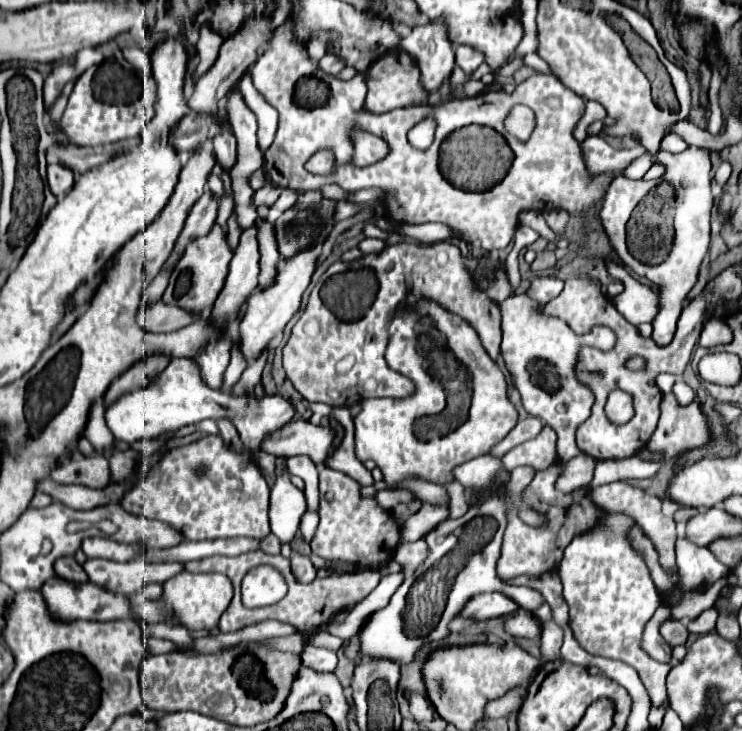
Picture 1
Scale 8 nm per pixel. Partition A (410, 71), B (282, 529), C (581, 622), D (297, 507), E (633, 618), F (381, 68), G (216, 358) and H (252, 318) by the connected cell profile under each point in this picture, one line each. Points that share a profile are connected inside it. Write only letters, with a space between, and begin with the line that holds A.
A F
B D
C E
G
H

